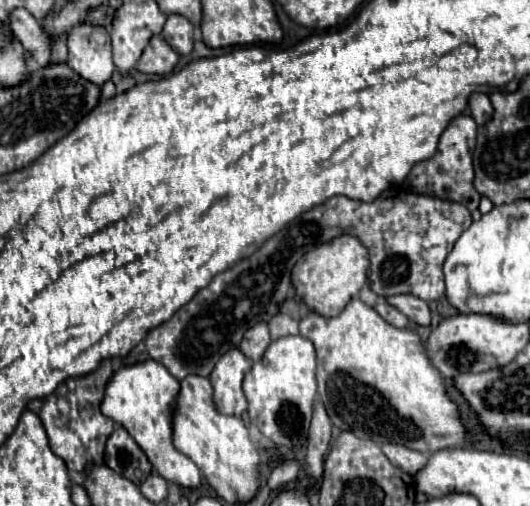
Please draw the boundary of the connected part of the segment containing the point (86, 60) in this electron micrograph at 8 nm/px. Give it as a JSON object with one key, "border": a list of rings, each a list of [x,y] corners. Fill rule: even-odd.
{"border":[[[77,24],[67,34],[67,64],[85,80],[103,86],[111,80],[115,64],[111,60],[109,32],[97,24]]]}

